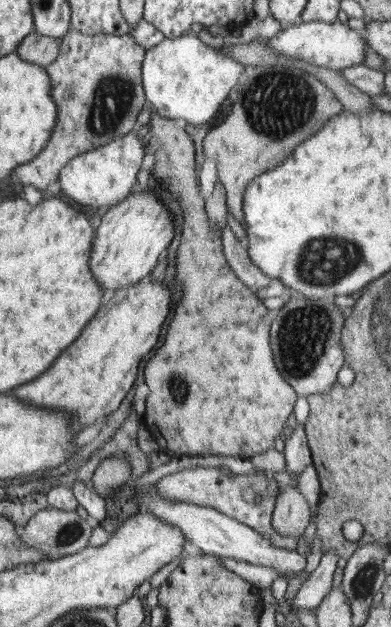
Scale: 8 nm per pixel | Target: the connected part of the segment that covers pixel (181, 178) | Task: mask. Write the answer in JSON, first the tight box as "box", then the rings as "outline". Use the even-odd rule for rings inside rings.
{"box":[142,106,298,459],"outline":[[[153,106],[150,124],[150,145],[155,148],[155,164],[145,179],[155,184],[170,202],[179,204],[182,224],[179,227],[180,242],[174,262],[175,281],[182,285],[179,285],[181,299],[173,306],[174,317],[167,329],[165,342],[156,350],[144,369],[144,381],[150,393],[147,396],[146,412],[142,422],[160,449],[172,456],[232,455],[250,459],[273,448],[275,439],[282,438],[282,432],[287,427],[287,419],[294,410],[298,396],[291,385],[281,377],[275,365],[270,344],[272,320],[269,320],[269,310],[263,307],[263,299],[255,297],[255,292],[235,275],[224,256],[222,236],[212,230],[205,211],[206,199],[203,198],[199,187],[195,147],[193,139],[189,137],[190,133],[186,127],[177,127],[174,120],[159,115]],[[183,385],[187,387],[185,395],[181,397],[179,391]]]}

